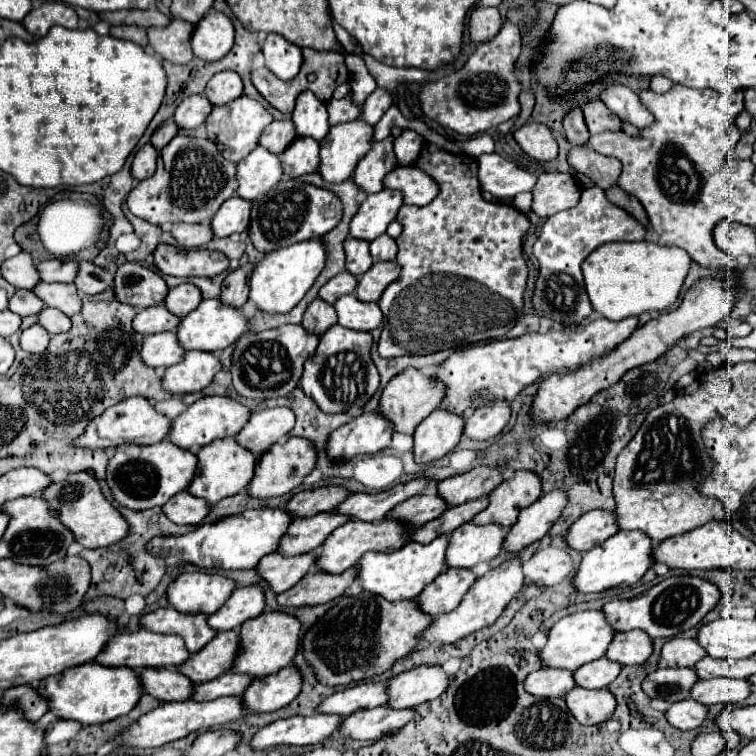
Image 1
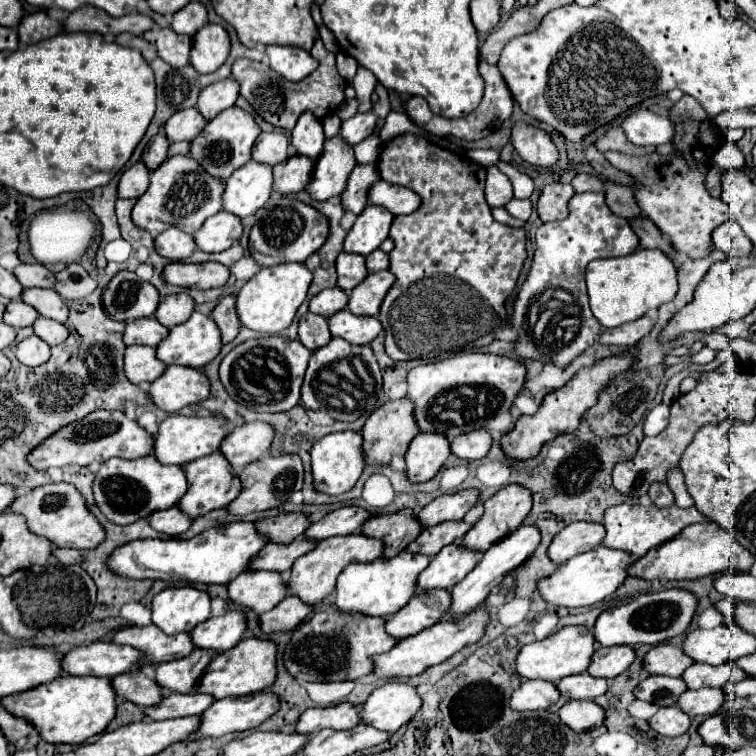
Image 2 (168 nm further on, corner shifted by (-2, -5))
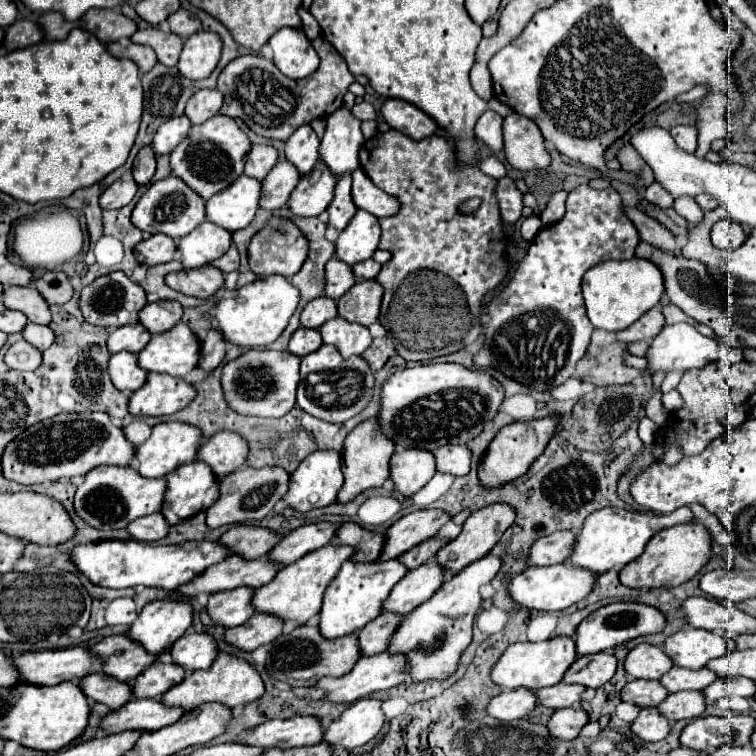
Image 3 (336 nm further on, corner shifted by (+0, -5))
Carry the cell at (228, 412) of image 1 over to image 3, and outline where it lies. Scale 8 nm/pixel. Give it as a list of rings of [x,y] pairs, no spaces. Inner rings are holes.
[[[170,421],[170,423],[158,423],[154,425],[152,429],[152,435],[148,441],[136,445],[136,461],[138,461],[138,473],[142,477],[166,477],[170,471],[190,463],[196,459],[196,451],[200,447],[200,439],[202,439],[202,433],[200,429],[188,425],[188,423],[178,423],[178,421]]]

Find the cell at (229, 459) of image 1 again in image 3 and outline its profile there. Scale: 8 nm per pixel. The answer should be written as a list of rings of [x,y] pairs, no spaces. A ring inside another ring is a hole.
[[[202,461],[182,465],[166,475],[166,493],[162,513],[170,525],[176,525],[200,511],[206,511],[218,499],[218,479]]]

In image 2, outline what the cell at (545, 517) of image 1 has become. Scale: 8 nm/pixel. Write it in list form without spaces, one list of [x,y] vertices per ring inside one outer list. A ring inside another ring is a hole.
[[[520,525],[514,533],[510,533],[502,541],[494,543],[488,551],[484,551],[484,555],[480,559],[480,565],[476,565],[476,569],[472,569],[458,585],[452,587],[452,609],[448,611],[446,619],[460,617],[460,615],[476,609],[488,597],[488,593],[502,583],[502,579],[510,571],[520,567],[536,551],[536,545],[540,543],[540,539],[542,539],[540,537],[540,529],[536,529],[536,525]]]

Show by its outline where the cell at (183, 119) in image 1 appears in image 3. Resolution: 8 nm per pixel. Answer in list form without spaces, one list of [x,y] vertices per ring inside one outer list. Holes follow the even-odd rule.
[[[186,115],[174,117],[174,119],[166,121],[164,125],[160,125],[160,129],[156,131],[154,141],[152,141],[152,151],[156,153],[156,157],[168,155],[188,135],[190,127],[192,127],[192,123]]]

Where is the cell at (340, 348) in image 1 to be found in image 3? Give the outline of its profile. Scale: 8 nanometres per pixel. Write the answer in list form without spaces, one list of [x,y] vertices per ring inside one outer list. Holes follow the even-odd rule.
[[[322,345],[318,351],[302,357],[300,383],[298,383],[298,407],[306,413],[328,421],[344,423],[358,415],[372,399],[374,375],[362,357],[342,359],[334,345]]]

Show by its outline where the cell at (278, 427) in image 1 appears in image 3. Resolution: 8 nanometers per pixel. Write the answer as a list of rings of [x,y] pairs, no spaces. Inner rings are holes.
[[[220,431],[200,445],[196,459],[210,465],[212,473],[222,479],[224,475],[246,467],[246,453],[248,445],[238,433]]]

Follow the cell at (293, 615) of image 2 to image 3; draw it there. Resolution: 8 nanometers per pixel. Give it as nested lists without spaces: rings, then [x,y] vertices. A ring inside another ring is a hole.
[[[254,613],[244,625],[226,629],[224,641],[250,653],[260,645],[274,641],[280,633],[282,633],[282,621],[278,621],[276,617],[268,617],[266,613]]]

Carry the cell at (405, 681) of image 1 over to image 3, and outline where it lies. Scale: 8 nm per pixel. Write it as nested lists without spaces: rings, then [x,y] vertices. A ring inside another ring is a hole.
[[[360,699],[352,703],[338,719],[334,719],[324,729],[322,741],[332,747],[344,747],[348,751],[368,743],[386,723],[380,705],[382,701],[378,699]]]

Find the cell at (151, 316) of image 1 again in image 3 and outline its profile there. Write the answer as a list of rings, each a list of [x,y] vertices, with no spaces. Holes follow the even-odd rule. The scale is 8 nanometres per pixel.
[[[140,323],[138,325],[124,325],[124,327],[110,331],[106,347],[110,353],[118,353],[118,351],[140,353],[148,345],[150,337],[152,335]]]

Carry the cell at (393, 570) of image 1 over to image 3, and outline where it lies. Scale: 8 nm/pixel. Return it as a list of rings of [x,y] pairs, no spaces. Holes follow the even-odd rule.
[[[396,559],[384,563],[352,563],[346,561],[336,579],[328,585],[324,593],[324,605],[320,611],[318,629],[326,639],[338,639],[352,635],[362,629],[368,621],[382,613],[382,601],[390,595],[390,589],[408,573],[408,569]]]

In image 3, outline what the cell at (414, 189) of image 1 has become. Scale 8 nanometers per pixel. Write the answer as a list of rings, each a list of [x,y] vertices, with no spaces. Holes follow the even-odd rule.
[[[356,169],[352,173],[352,201],[358,209],[364,209],[378,219],[390,217],[400,209],[396,197],[386,195],[382,189],[376,189],[366,173],[362,173],[362,169]]]

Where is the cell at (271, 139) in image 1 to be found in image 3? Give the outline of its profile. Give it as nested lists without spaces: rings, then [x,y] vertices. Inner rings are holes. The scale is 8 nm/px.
[[[254,145],[246,159],[244,173],[262,181],[268,175],[268,171],[276,165],[276,161],[278,161],[278,151],[272,145]]]

